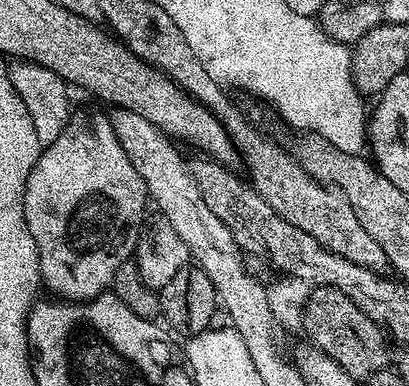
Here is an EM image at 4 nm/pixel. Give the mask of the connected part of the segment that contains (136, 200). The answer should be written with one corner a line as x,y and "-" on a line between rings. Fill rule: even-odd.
74,112
55,143
42,148
35,167
31,167
31,175
27,175
23,195
27,227
38,247
41,285
49,288
54,298
74,303
91,301
106,292
113,284
115,271
134,256
145,205
145,184
139,179
139,171
131,167
131,159
127,159
123,147
119,147
112,120
106,114
104,117
101,113

